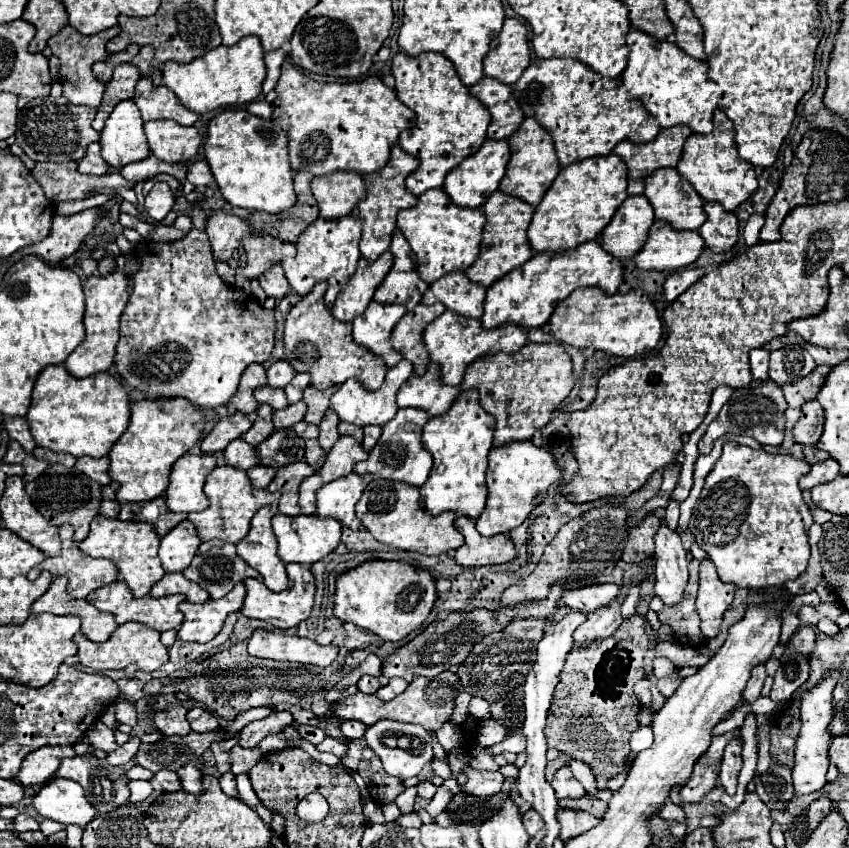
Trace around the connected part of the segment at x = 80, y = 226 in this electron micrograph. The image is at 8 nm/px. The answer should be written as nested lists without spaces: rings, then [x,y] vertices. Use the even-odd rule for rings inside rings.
[[[88,208],[72,216],[54,216],[50,234],[28,248],[22,248],[20,254],[36,254],[48,262],[62,262],[72,256],[82,240],[94,230],[98,220],[98,208]]]

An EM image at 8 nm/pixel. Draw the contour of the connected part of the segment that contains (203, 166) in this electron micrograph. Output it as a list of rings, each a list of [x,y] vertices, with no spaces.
[[[196,160],[188,166],[188,180],[194,184],[194,186],[200,186],[200,184],[210,184],[214,180],[212,176],[212,170],[208,166],[206,160]]]

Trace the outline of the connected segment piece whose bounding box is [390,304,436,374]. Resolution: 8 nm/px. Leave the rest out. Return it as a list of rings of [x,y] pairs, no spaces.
[[[418,304],[414,310],[406,312],[392,330],[390,340],[392,340],[394,350],[402,352],[402,356],[416,366],[416,374],[424,374],[430,364],[430,356],[426,354],[422,334],[424,334],[424,328],[434,318],[436,318],[434,306]]]

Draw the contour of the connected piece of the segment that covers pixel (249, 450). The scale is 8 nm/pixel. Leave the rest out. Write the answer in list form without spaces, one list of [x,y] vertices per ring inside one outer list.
[[[238,438],[226,446],[224,458],[226,458],[226,464],[240,468],[240,470],[250,470],[260,464],[258,454],[256,454],[256,446],[250,446],[242,438]]]

